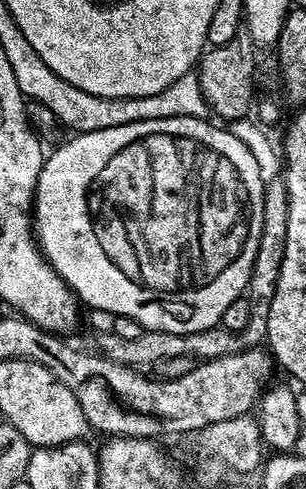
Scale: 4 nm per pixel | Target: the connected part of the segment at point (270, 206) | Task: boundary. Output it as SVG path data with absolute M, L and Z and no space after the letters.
M282 177L275 178L263 187L263 219L261 220L261 240L257 244L257 256L253 256L251 281L249 283L249 301L251 303L251 319L239 334L226 334L224 338L199 338L203 342L203 350L216 358L236 354L242 350L259 348L266 343L267 328L271 325L269 308L273 304L273 292L277 292L277 280L281 276L281 260L285 260L285 240L289 220L285 216L287 204L287 183Z

